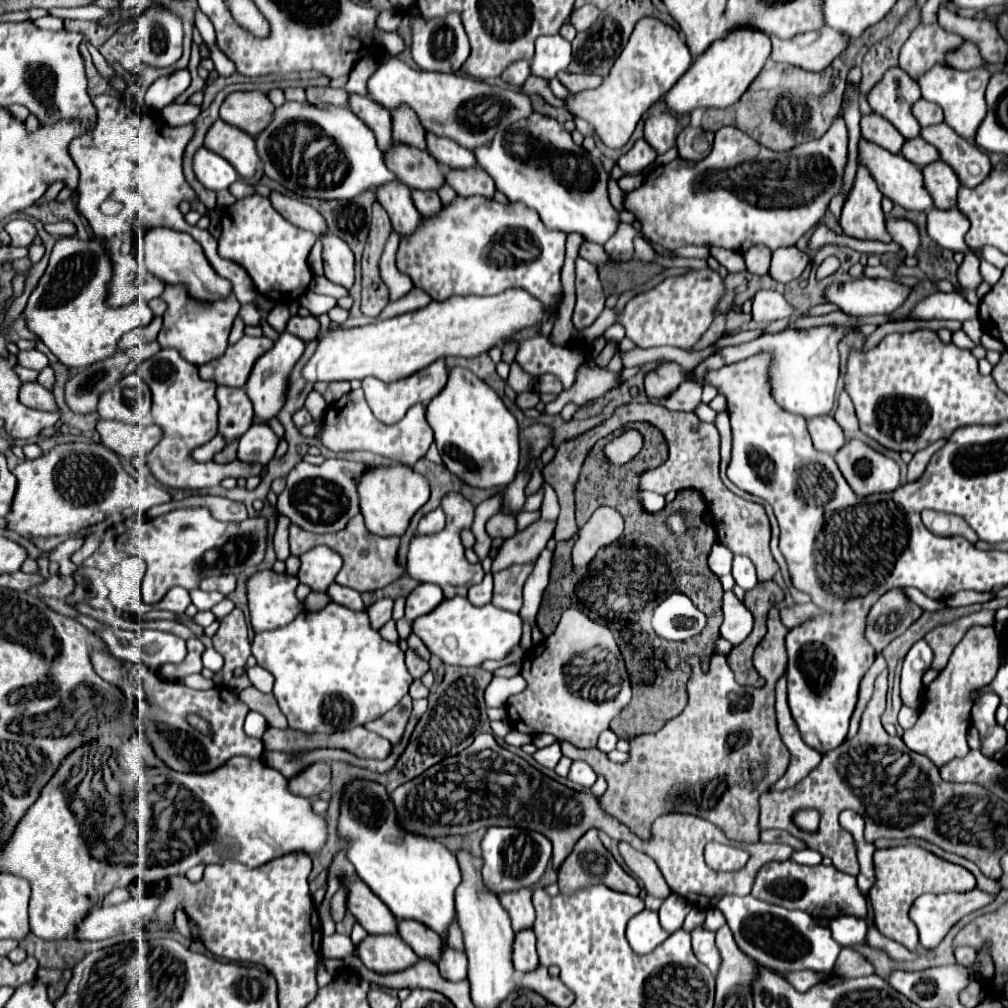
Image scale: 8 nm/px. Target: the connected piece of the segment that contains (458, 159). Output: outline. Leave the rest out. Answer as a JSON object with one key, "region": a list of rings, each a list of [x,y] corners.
{"region":[[[426,132],[426,150],[430,156],[442,164],[442,168],[470,168],[476,166],[476,158],[472,152],[466,152],[460,144],[454,144],[454,140],[442,140],[440,136],[434,136],[432,132]]]}

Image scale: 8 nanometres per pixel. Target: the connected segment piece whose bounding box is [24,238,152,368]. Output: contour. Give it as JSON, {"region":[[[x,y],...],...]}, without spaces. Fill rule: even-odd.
{"region":[[[60,238],[54,244],[50,264],[38,288],[30,296],[24,316],[26,328],[34,332],[66,368],[82,368],[110,358],[116,352],[116,344],[122,334],[138,326],[148,326],[152,320],[150,308],[142,300],[124,308],[108,308],[106,284],[110,278],[112,264],[98,238],[90,238],[88,242],[78,238]]]}

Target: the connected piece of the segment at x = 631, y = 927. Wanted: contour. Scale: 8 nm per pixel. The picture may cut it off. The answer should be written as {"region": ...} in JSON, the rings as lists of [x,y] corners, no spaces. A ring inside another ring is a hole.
{"region":[[[642,910],[628,922],[626,936],[636,954],[648,954],[656,946],[660,946],[670,934],[666,934],[664,928],[660,926],[658,912]]]}

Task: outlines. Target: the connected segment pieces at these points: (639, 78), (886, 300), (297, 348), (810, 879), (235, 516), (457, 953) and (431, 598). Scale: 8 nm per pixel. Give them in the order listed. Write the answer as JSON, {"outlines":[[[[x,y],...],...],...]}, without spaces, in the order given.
{"outlines":[[[[642,18],[604,82],[594,90],[568,94],[564,100],[566,110],[572,116],[582,118],[594,126],[598,138],[608,148],[622,148],[630,140],[642,114],[678,82],[690,64],[692,56],[684,42],[684,36],[678,30],[658,18]]],[[[858,278],[846,284],[832,284],[826,290],[828,302],[838,304],[846,314],[892,314],[908,298],[910,288],[884,278]]],[[[282,332],[280,338],[274,342],[274,348],[268,350],[262,358],[258,358],[258,362],[254,364],[250,378],[246,382],[246,394],[254,404],[254,414],[262,420],[270,420],[276,418],[276,414],[280,412],[280,408],[284,406],[284,398],[288,392],[288,380],[292,374],[294,364],[300,360],[300,356],[304,354],[304,342],[288,332]]],[[[792,860],[764,864],[754,878],[752,896],[766,900],[768,904],[778,904],[788,910],[808,912],[812,918],[834,920],[838,916],[856,916],[866,920],[866,898],[856,886],[856,878],[842,874],[834,866],[802,866]]],[[[190,496],[190,498],[184,498],[182,502],[170,502],[170,504],[154,506],[146,516],[156,518],[160,514],[174,510],[174,508],[196,508],[196,506],[210,508],[210,514],[216,520],[230,522],[230,520],[246,520],[248,518],[246,506],[242,502],[234,502],[234,500],[220,498],[220,496]]],[[[442,934],[442,940],[446,944],[446,952],[442,952],[442,960],[438,962],[438,968],[440,968],[440,974],[446,978],[446,980],[452,980],[452,982],[460,982],[464,980],[468,974],[466,974],[466,954],[462,950],[454,950],[448,946],[448,934]]],[[[418,584],[406,598],[406,620],[414,622],[418,616],[432,612],[444,600],[442,590],[434,584]]]]}

